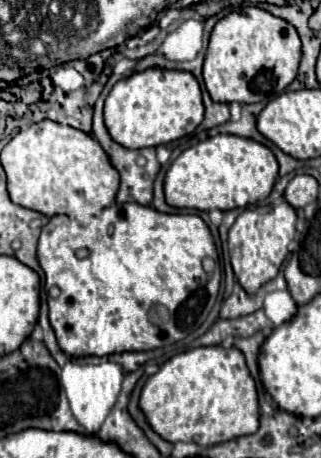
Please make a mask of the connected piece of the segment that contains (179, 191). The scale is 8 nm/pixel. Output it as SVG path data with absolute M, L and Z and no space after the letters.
M217 134L197 146L183 150L167 170L165 176L165 200L175 208L195 210L231 210L231 204L245 208L265 200L279 174L275 154L251 138L239 138L235 134Z

